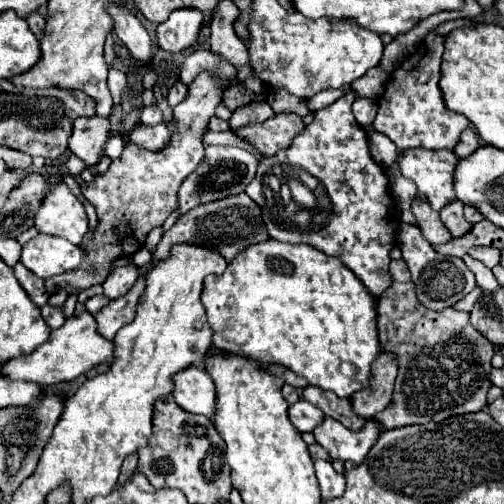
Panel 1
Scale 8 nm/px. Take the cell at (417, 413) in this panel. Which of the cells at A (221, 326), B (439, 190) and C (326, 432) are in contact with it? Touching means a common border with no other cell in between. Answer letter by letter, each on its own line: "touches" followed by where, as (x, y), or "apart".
A: touches (377, 326)
B: apart
C: touches (377, 423)

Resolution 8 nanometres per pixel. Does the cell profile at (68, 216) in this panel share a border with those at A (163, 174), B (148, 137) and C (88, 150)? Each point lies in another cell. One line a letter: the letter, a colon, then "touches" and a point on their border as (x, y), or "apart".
A: touches (83, 237)
B: apart
C: apart

